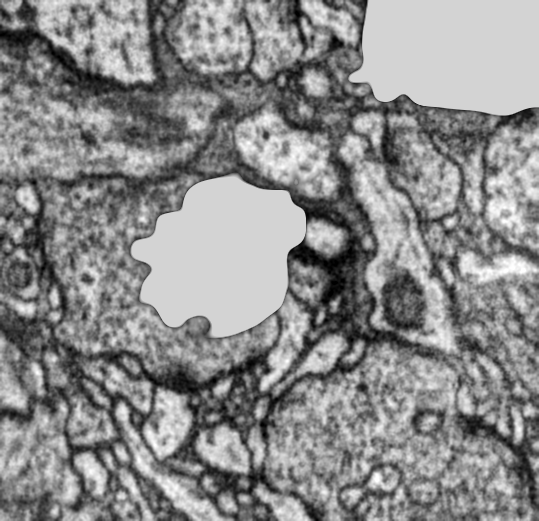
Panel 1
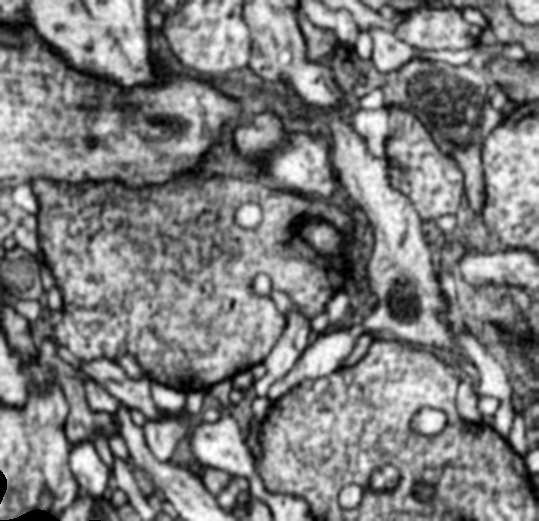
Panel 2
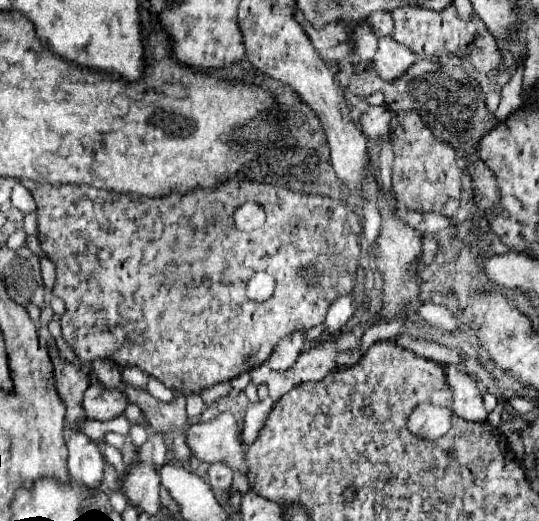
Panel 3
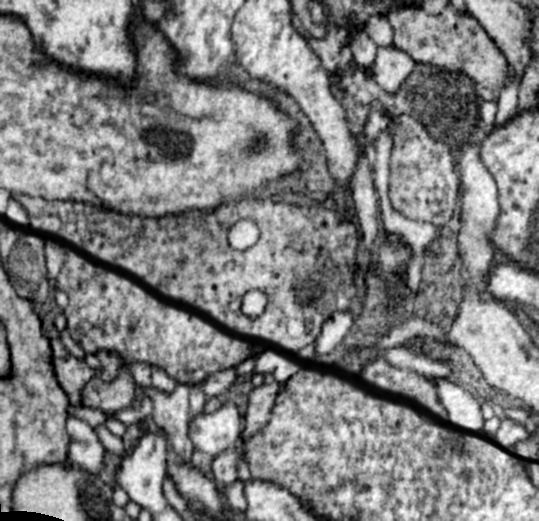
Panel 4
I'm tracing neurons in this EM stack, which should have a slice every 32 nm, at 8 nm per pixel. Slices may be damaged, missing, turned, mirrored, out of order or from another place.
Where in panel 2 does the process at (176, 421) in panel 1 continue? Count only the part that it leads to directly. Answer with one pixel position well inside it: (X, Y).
(163, 436)

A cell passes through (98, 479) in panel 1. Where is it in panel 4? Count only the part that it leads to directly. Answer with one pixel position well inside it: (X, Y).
(87, 452)

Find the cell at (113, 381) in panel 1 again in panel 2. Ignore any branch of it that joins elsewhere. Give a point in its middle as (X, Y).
(137, 394)

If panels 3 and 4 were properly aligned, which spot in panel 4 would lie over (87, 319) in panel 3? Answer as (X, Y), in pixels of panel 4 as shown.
(91, 309)

